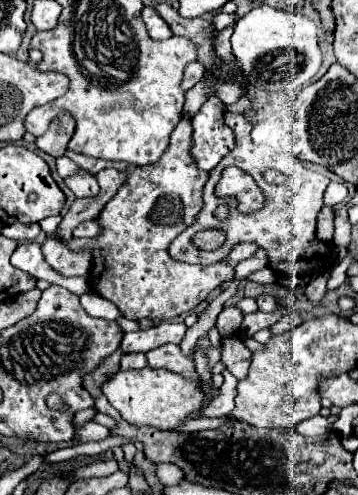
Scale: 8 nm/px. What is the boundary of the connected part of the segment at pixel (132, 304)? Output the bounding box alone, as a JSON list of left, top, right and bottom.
[66,117,258,319]

